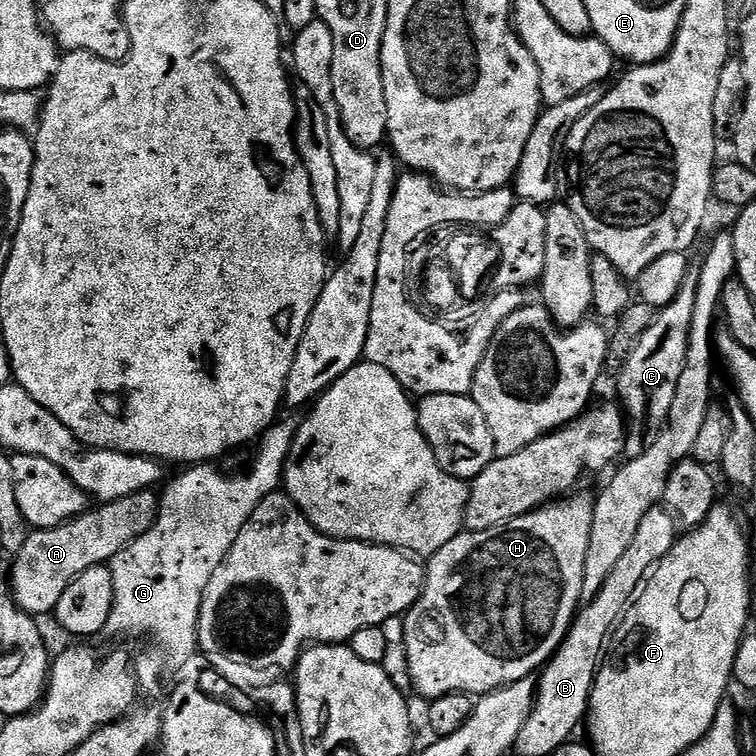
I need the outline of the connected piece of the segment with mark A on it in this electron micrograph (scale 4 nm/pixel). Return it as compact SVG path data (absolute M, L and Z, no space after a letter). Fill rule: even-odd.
M149 490L135 492L126 498L110 500L94 508L56 528L37 528L29 531L26 546L22 546L22 550L11 561L12 576L10 575L12 597L16 599L16 605L29 616L41 618L40 616L46 615L47 612L48 615L55 613L62 594L66 594L66 586L70 586L70 582L74 582L78 574L86 574L86 570L107 565L122 549L130 546L130 542L146 534L146 530L150 530L150 526L156 521L160 511L160 501L155 491Z

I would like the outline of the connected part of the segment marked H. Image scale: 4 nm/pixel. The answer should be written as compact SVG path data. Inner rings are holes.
M577 491L567 498L549 502L542 508L535 508L533 512L522 514L514 518L508 524L502 524L499 528L482 530L481 532L461 531L442 550L438 550L432 556L427 557L426 571L424 573L424 589L414 602L414 606L404 616L406 634L402 651L408 655L408 676L416 687L420 696L425 696L425 701L431 702L442 698L446 694L464 692L467 696L479 698L490 692L497 692L508 684L518 682L522 678L539 673L541 669L556 655L560 643L568 637L568 631L572 629L572 621L575 620L578 609L582 604L582 578L586 566L586 549L590 546L590 526L594 526L594 500L590 495Z

